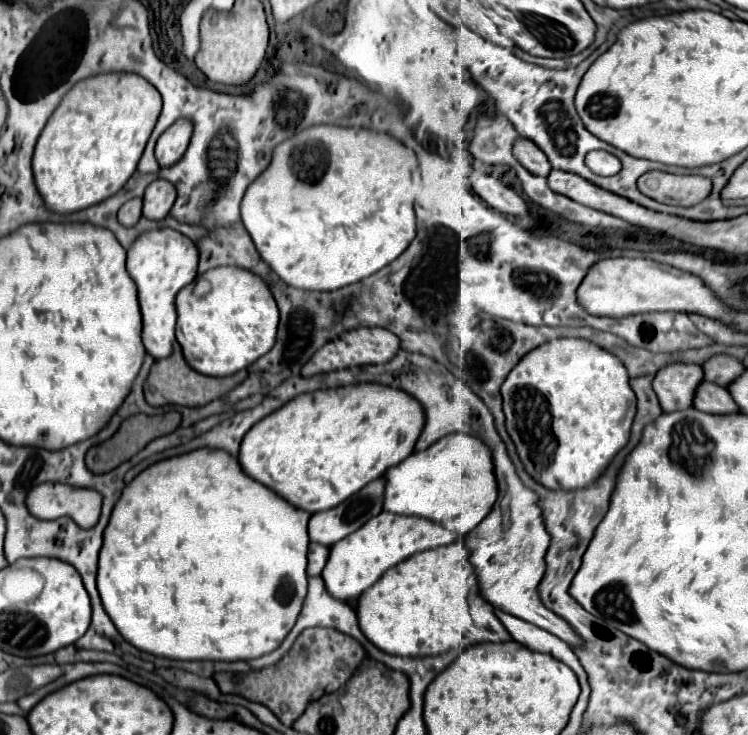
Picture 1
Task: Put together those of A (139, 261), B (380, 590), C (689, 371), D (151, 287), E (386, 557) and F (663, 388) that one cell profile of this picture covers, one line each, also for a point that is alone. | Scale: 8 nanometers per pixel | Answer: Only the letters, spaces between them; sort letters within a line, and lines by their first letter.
A D
B
C F
E

